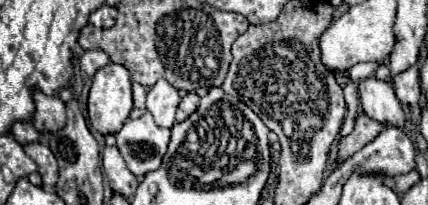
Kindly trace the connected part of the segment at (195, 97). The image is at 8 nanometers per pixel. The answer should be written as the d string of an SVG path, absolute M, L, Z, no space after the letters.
M188 93L188 95L180 101L180 105L178 105L176 121L188 119L188 117L198 109L198 105L200 105L200 95L198 95L198 93Z

